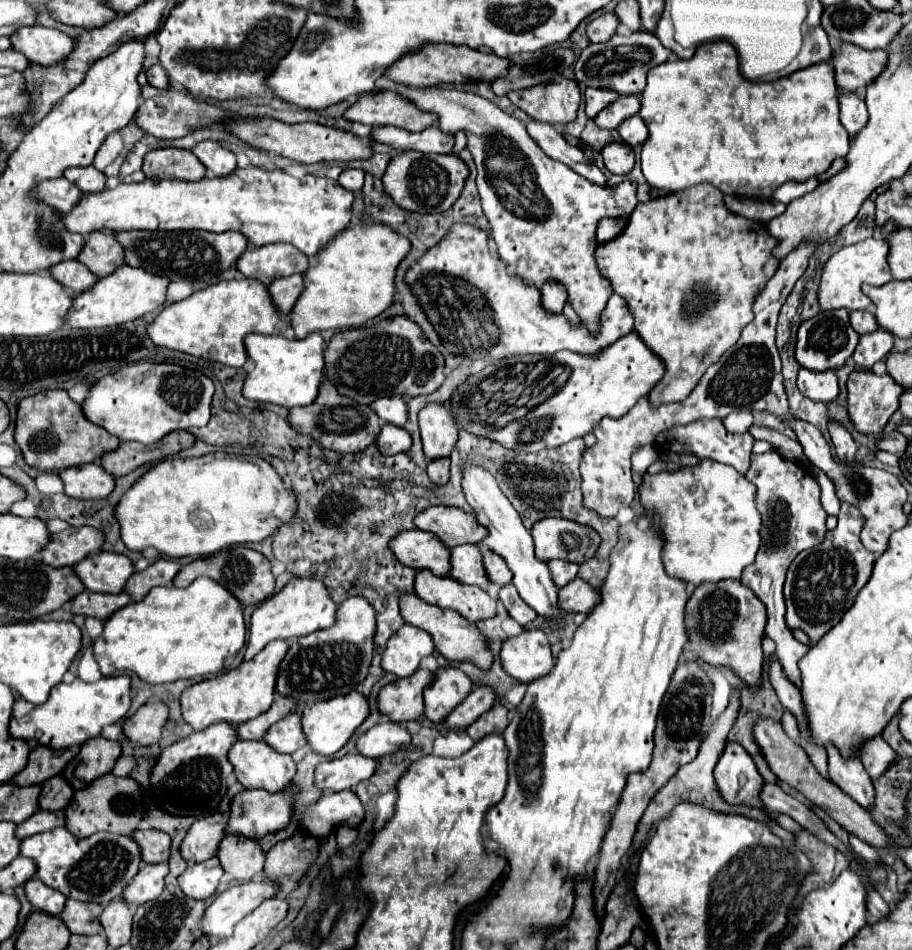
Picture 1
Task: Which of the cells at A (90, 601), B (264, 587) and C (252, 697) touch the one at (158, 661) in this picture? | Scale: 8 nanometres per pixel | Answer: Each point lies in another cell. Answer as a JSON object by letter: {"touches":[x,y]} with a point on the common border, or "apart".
{"A":{"touches":[117,610]},"B":{"touches":[215,583]},"C":{"touches":[212,675]}}

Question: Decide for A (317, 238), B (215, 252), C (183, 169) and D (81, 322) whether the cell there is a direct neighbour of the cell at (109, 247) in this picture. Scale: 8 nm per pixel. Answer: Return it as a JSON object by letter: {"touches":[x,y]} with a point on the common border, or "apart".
{"A":{"touches":[97,230]},"B":{"touches":[118,244]},"C":"apart","D":{"touches":[111,272]}}

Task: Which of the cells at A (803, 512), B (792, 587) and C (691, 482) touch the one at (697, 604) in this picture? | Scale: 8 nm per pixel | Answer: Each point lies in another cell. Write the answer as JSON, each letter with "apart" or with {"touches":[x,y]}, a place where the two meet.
{"A":{"touches":[753,592]},"B":"apart","C":{"touches":[716,581]}}

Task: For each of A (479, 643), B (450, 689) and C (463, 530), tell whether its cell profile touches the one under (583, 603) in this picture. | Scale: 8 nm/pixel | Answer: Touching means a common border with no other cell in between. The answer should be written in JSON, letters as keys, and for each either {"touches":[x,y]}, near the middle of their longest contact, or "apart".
{"A":"apart","B":"apart","C":"apart"}

